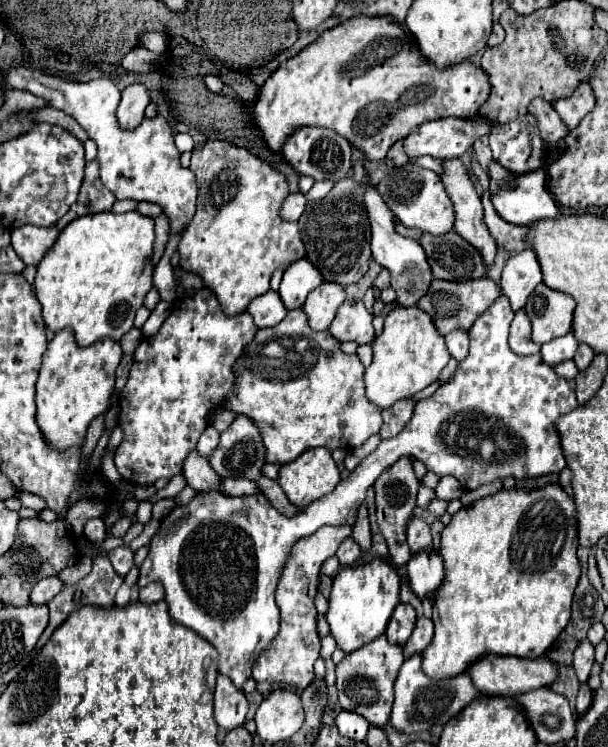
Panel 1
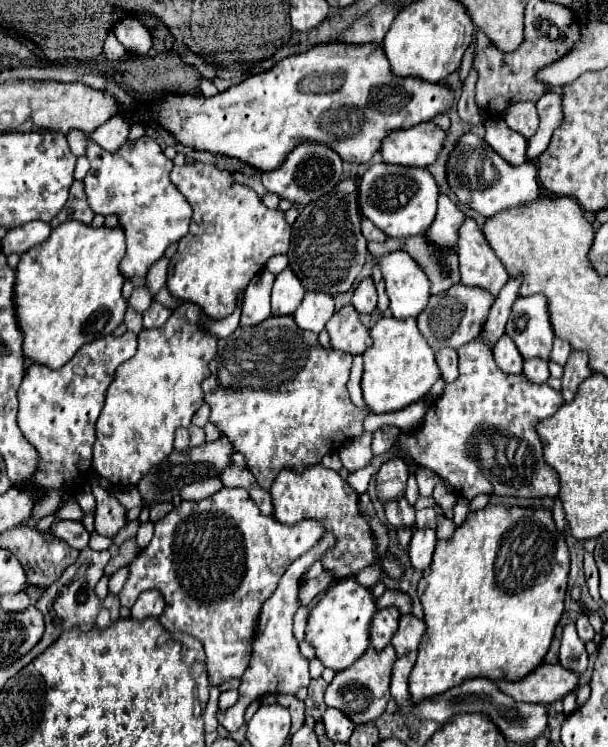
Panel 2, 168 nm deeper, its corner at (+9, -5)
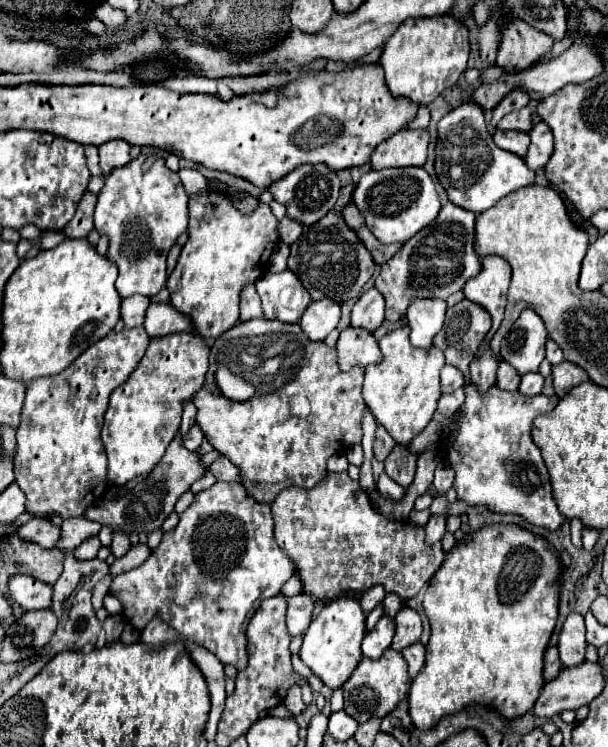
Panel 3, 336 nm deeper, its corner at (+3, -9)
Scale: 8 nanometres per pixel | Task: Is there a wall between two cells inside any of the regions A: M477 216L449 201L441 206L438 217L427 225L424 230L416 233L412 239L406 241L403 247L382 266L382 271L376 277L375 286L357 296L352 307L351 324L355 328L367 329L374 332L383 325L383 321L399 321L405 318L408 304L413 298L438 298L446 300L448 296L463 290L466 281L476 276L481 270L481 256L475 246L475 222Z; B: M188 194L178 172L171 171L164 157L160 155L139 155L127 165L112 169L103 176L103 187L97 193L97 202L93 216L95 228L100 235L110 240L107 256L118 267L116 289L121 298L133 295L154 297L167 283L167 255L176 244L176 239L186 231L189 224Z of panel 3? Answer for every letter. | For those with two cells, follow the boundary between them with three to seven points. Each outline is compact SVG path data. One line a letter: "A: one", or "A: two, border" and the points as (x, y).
A: two, border (375, 286), (384, 299), (385, 318)
B: one

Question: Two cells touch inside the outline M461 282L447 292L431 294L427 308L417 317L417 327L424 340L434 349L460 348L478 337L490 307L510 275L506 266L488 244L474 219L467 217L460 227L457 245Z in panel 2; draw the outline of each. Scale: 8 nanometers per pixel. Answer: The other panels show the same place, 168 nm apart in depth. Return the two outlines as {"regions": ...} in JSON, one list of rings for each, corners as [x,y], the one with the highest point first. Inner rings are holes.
{"regions":[[[[470,217],[460,227],[457,252],[463,285],[480,287],[496,298],[510,275],[477,222]]],[[[460,282],[447,292],[431,294],[427,308],[417,317],[418,330],[434,352],[443,348],[460,350],[462,346],[479,336],[493,301],[495,298],[485,289],[466,286]]]]}

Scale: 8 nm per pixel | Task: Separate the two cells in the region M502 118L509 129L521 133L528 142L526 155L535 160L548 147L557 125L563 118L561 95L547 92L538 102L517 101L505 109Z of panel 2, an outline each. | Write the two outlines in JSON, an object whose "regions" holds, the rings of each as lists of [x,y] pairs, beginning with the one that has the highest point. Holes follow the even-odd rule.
{"regions":[[[[547,92],[538,99],[536,108],[539,116],[539,126],[536,134],[528,139],[526,155],[529,160],[535,160],[548,147],[557,125],[563,118],[561,95]]],[[[517,101],[505,109],[502,118],[509,129],[521,133],[526,140],[536,134],[539,126],[539,116],[536,104],[532,101]]]]}

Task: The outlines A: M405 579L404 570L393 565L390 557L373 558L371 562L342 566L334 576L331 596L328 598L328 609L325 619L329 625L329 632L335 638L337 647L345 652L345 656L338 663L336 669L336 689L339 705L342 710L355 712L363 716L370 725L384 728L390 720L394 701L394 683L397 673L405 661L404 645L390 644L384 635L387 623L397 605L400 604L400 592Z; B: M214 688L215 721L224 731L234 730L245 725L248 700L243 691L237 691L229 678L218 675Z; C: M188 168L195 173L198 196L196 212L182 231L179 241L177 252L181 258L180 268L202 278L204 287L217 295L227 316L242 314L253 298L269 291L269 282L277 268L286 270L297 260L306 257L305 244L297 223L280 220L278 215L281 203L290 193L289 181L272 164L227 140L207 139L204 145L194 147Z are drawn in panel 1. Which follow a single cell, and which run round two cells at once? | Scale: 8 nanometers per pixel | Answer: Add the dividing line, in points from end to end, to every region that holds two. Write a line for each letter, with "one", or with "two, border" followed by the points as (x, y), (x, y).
A: two, border (383, 635), (378, 635), (361, 647), (346, 653)
B: one
C: one

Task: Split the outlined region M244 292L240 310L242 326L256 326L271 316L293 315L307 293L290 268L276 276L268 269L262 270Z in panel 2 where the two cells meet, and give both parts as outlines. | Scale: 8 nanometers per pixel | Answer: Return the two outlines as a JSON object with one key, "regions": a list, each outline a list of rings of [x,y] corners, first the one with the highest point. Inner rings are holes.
{"regions":[[[[285,268],[274,277],[271,286],[270,301],[272,316],[293,315],[300,306],[307,291],[301,285],[300,279],[291,271]]],[[[264,269],[250,281],[244,290],[240,325],[256,326],[272,316],[270,292],[274,277],[268,269]]]]}

